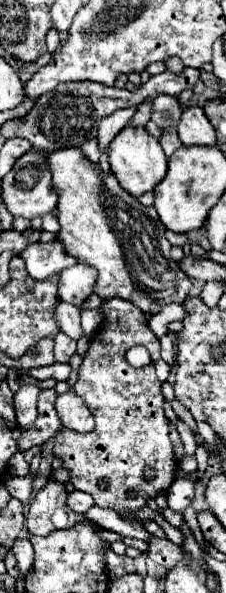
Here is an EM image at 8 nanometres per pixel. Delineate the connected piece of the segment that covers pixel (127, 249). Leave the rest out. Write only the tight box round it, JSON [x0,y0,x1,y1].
[46,147,192,315]

